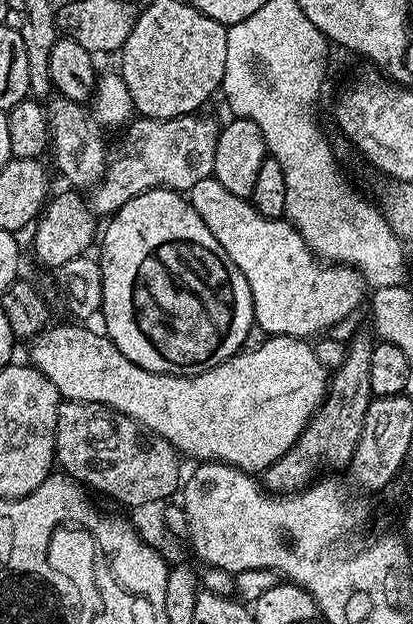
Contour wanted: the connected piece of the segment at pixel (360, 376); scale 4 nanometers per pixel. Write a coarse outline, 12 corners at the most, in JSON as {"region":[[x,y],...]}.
{"region":[[358,331],[329,374],[322,405],[279,461],[271,494],[345,470],[375,398],[375,342]]}

